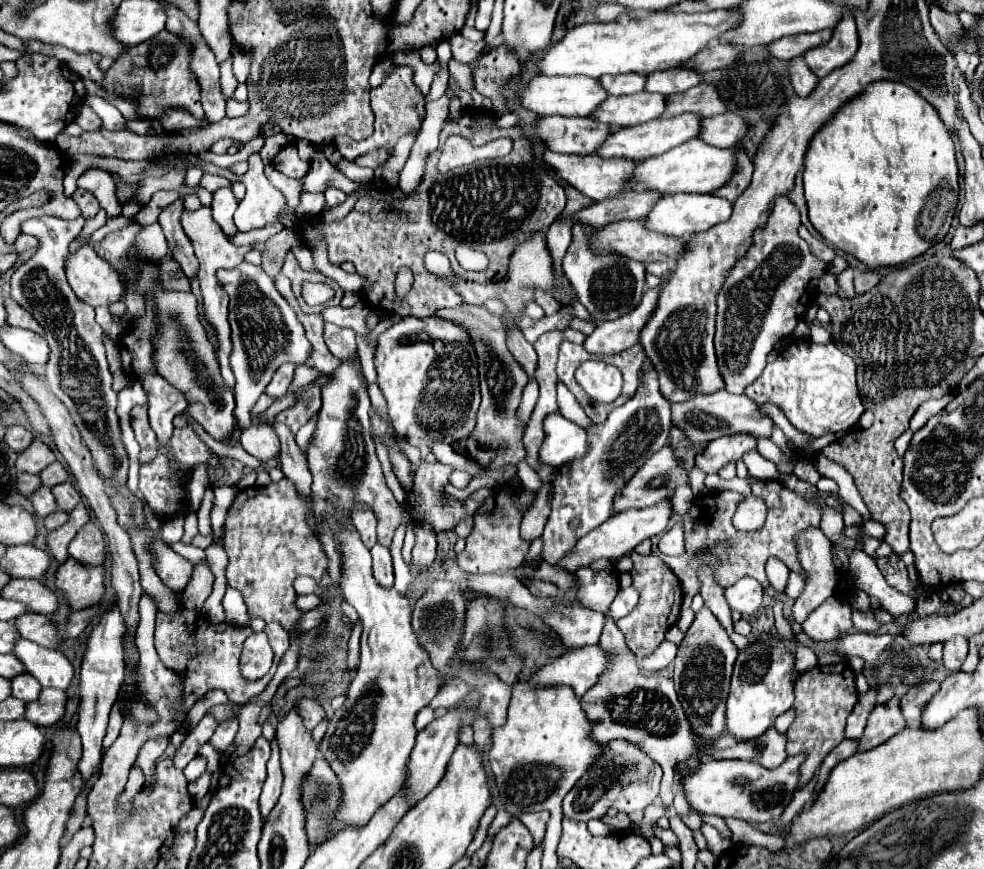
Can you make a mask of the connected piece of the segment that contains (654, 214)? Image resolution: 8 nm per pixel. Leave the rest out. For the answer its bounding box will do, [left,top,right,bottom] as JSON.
[645,194,731,238]

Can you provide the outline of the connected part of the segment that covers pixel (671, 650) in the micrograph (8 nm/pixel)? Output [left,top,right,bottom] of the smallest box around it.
[638,640,678,671]

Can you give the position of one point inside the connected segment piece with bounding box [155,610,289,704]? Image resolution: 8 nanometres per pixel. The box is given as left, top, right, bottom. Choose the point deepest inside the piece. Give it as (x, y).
(208, 656)

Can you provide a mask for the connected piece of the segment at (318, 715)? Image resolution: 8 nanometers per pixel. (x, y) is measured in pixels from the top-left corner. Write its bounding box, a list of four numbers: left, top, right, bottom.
[295,696,325,730]

